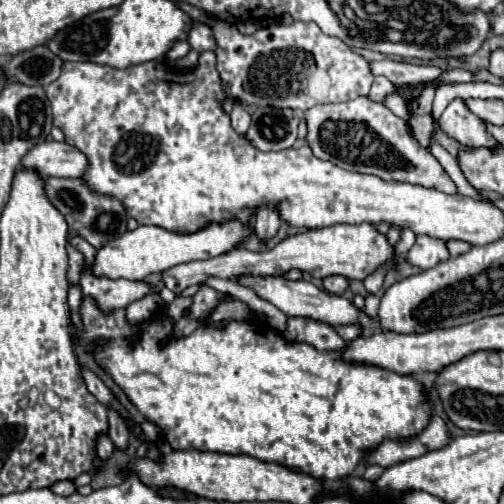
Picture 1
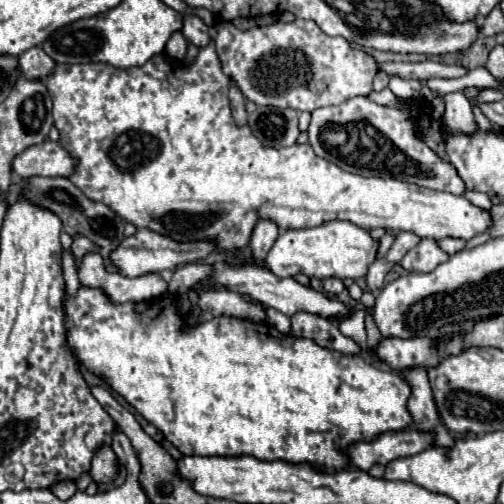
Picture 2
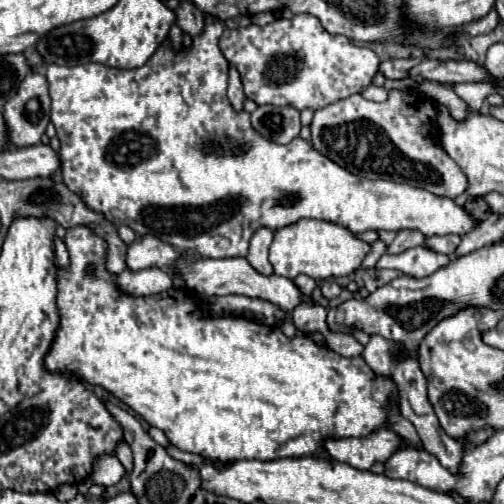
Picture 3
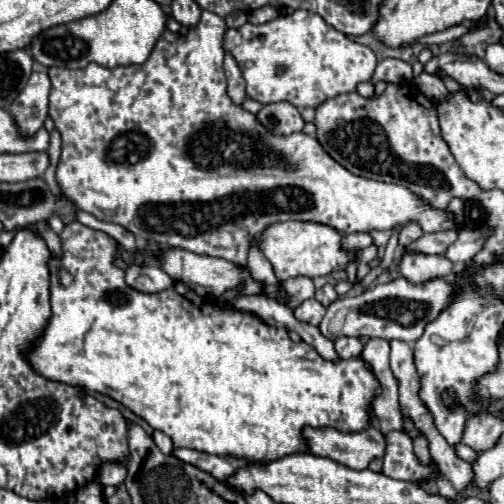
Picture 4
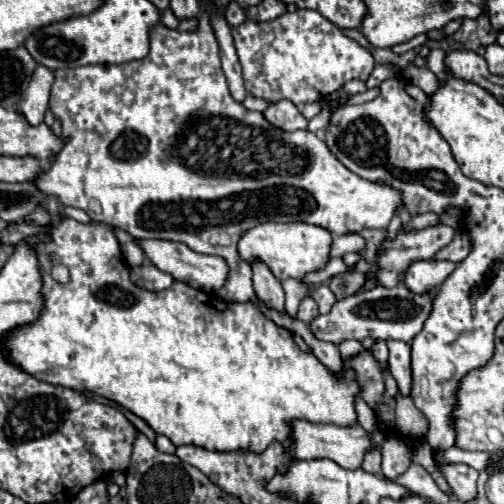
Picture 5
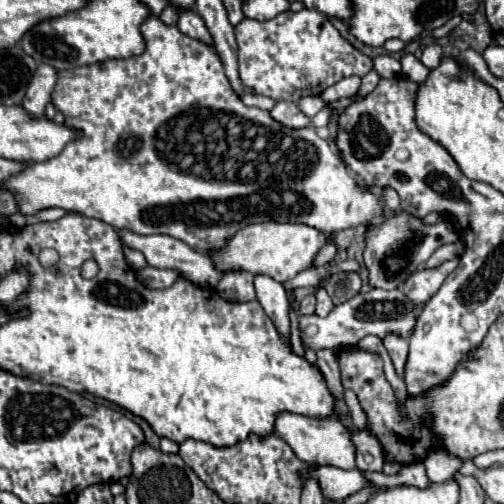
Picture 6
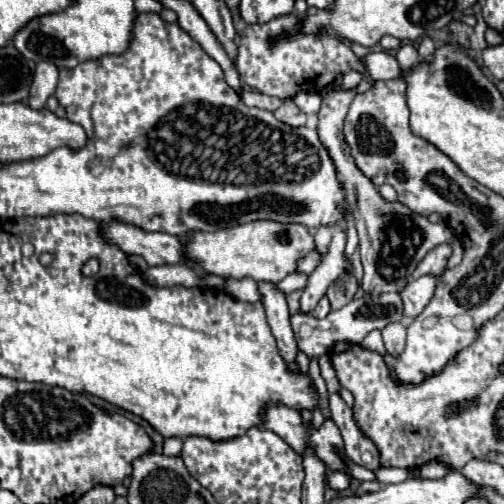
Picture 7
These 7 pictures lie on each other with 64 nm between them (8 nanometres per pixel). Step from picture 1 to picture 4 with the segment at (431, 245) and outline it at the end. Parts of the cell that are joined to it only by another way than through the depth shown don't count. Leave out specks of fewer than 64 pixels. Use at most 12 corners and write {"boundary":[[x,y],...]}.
{"boundary":[[404,252],[396,270],[414,284],[448,276],[446,256]]}

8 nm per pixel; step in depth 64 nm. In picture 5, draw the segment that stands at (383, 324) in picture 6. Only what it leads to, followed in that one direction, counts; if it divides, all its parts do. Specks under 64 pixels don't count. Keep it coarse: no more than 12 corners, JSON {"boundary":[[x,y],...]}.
{"boundary":[[374,286],[338,300],[316,338],[412,342],[434,292]]}

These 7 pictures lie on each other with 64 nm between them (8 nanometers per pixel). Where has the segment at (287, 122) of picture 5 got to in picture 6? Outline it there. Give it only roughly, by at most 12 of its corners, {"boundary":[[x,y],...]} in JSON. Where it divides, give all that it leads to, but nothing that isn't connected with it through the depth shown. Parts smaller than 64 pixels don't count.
{"boundary":[[276,102],[270,116],[286,128],[306,128],[310,118],[294,102]]}

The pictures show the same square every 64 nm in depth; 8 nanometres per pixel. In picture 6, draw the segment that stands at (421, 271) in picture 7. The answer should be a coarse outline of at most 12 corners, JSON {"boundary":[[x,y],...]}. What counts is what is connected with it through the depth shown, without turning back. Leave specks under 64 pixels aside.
{"boundary":[[462,242],[440,246],[426,268],[440,266],[440,262],[452,260],[464,254]]}

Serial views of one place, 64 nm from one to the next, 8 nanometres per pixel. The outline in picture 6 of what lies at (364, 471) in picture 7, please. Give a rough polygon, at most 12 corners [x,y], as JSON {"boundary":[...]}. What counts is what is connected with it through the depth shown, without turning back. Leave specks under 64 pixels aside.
{"boundary":[[422,462],[406,464],[398,474],[364,472],[382,488],[432,484]]}

